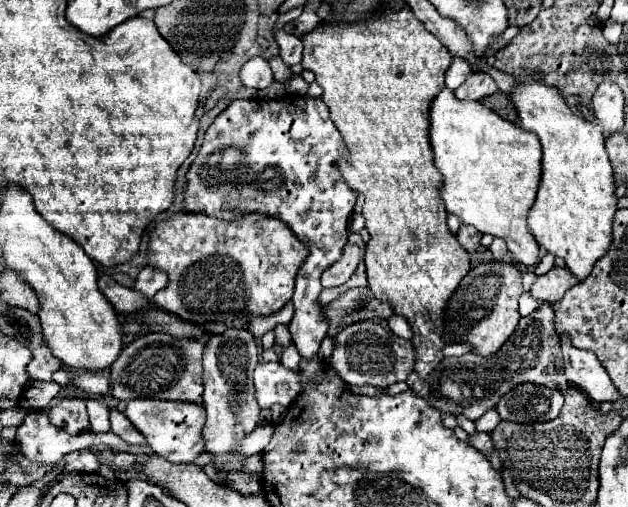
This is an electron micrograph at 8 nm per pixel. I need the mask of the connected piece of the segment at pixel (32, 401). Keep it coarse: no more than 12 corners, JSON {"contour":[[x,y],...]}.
{"contour":[[30,381],[20,407],[42,411],[58,395],[56,381]]}

